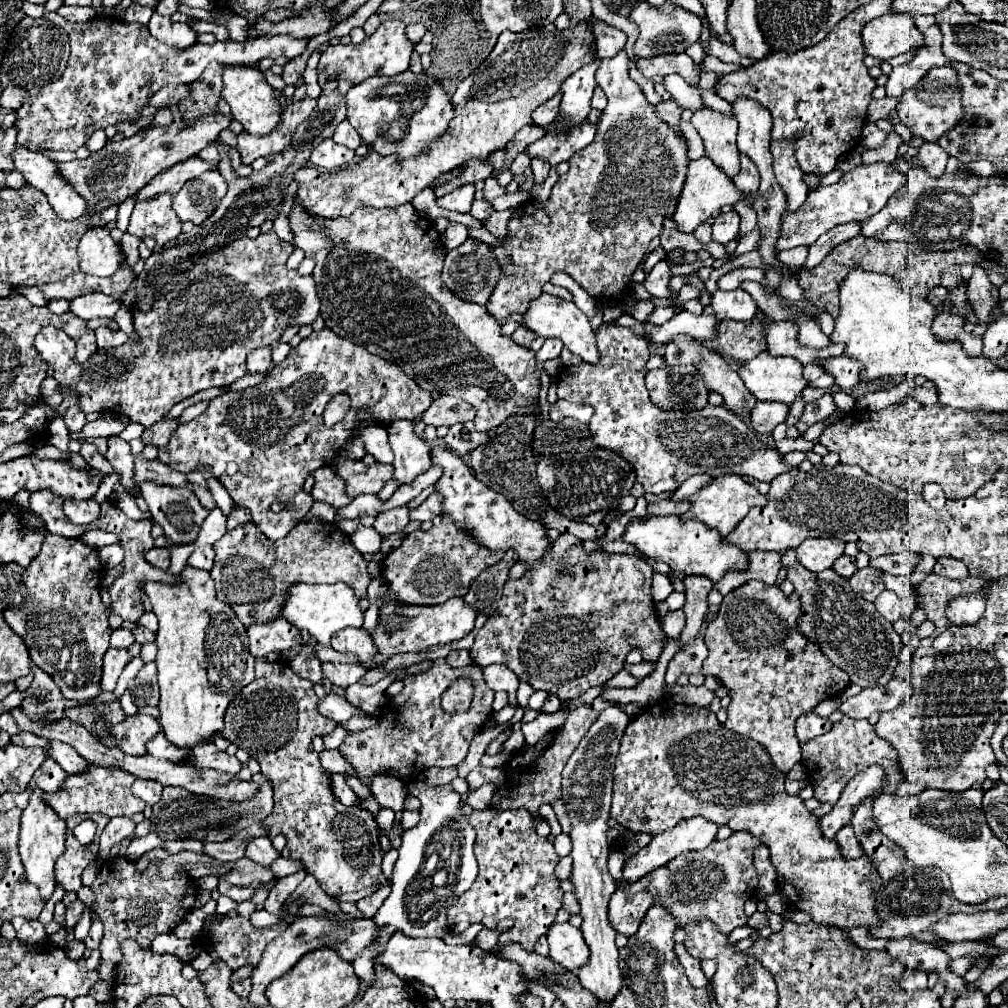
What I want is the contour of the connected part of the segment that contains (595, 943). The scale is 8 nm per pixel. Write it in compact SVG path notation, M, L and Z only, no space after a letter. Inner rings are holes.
M618 704L602 710L598 714L598 720L590 726L590 730L576 746L574 754L570 756L562 772L562 802L566 806L572 824L570 858L574 860L568 880L574 884L574 896L580 904L580 914L584 918L580 930L590 948L590 962L586 962L582 970L578 970L578 980L600 1000L600 1004L606 1006L614 1002L616 994L622 988L622 972L618 968L618 946L614 942L618 932L612 928L608 918L608 900L616 890L616 880L608 874L606 866L608 858L606 832L610 828L608 818L612 804L612 770L628 722L630 716Z

